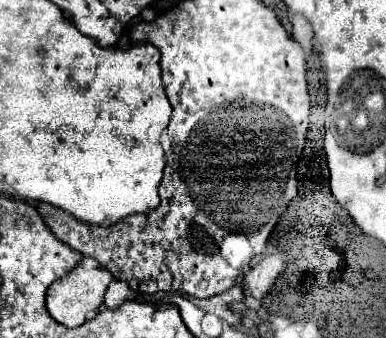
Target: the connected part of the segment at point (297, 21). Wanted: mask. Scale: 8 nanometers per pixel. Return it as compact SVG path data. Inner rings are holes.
M293 17L293 39L305 49L305 51L311 51L311 39L313 39L313 33L311 33L311 25L301 17Z

